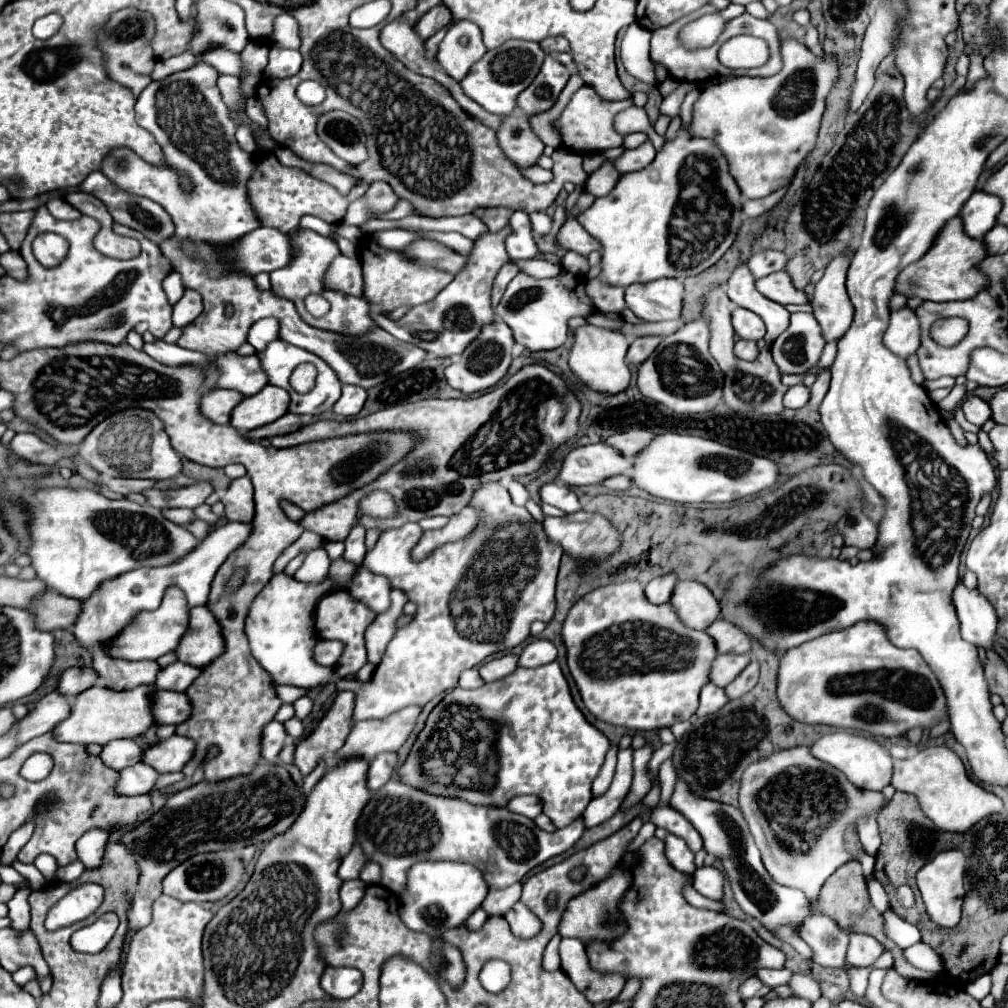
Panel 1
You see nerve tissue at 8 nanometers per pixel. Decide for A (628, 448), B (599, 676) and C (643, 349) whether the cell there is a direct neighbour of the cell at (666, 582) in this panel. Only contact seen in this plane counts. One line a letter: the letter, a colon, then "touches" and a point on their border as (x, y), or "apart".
A: apart
B: touches (650, 600)
C: apart

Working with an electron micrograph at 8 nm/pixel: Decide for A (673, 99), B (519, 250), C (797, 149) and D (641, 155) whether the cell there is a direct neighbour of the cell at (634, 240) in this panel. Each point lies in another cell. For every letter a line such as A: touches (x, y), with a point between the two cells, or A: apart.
A: touches (685, 97)
B: apart
C: touches (715, 144)
D: touches (642, 168)

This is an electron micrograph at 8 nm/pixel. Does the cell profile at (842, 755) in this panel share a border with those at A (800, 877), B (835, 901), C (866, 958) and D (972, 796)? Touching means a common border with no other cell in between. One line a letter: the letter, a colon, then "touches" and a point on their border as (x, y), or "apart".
A: touches (841, 772)
B: apart
C: apart
D: touches (891, 775)

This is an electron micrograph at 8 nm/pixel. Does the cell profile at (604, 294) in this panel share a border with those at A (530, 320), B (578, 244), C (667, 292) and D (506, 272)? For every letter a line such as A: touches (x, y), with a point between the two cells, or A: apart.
A: touches (590, 298)
B: apart
C: touches (624, 297)
D: apart

